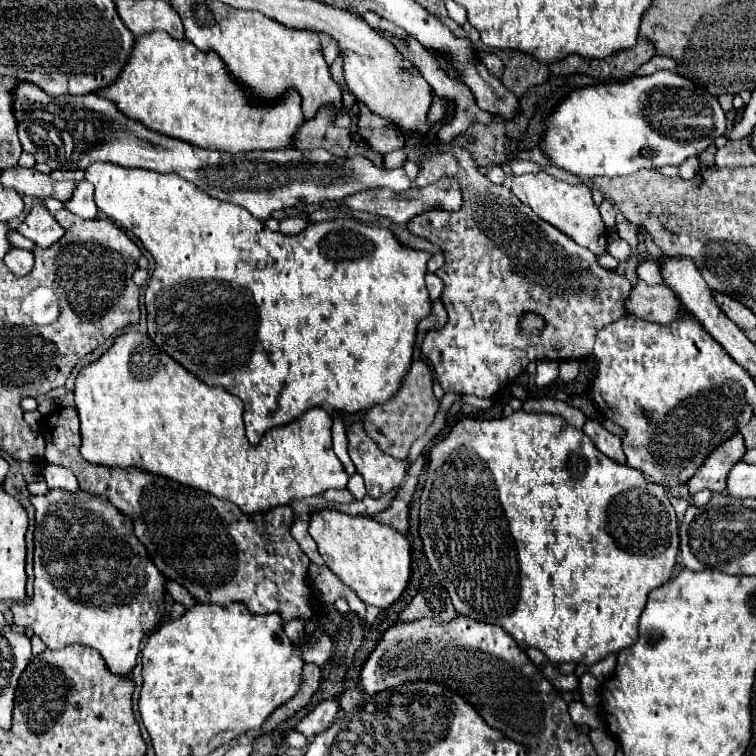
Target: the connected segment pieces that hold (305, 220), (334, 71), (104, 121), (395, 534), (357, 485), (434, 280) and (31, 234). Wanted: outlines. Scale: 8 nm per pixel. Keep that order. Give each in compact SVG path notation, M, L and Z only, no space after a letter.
M289 215L289 217L281 219L281 221L267 219L265 223L267 223L267 227L271 231L281 231L283 235L295 235L295 233L301 233L309 225L309 217L305 217L305 215Z
M341 55L337 56L337 59L331 65L331 77L335 79L335 83L339 83L339 87L343 89L343 91L349 91L347 89L347 83L345 83L344 75L343 75L343 59Z
M17 83L13 91L13 113L17 119L19 141L25 151L35 155L37 163L47 163L51 169L87 169L97 161L109 161L121 167L177 173L207 195L245 207L261 221L273 211L293 207L301 201L321 203L325 199L345 199L357 191L377 187L401 193L411 187L403 169L373 165L365 155L355 155L353 159L335 157L325 149L307 153L297 149L251 153L207 151L181 139L149 131L139 121L127 119L111 101L93 93L83 97L51 97L31 83Z
M325 509L311 517L309 533L319 545L325 565L351 587L365 605L387 609L405 593L411 577L411 545L399 531L371 517L353 517Z
M355 473L355 475L349 479L347 489L351 491L351 495L353 495L357 501L363 499L363 497L367 495L367 489L365 489L365 483L363 483L363 477L361 477L359 473Z
M425 275L425 283L427 283L427 289L429 289L429 295L431 299L439 299L441 297L441 289L443 289L443 283L437 275Z
M37 203L33 205L31 213L25 217L25 221L17 227L17 231L31 239L37 247L51 247L63 237L63 227L53 219L53 215L47 211L45 205Z

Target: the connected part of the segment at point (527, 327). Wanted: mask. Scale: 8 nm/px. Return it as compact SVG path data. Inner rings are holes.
M529 313L529 315L525 315L525 317L523 317L523 321L521 321L521 327L523 327L523 331L525 331L525 333L539 331L539 329L543 327L543 321L541 321L539 317L535 317L533 313Z

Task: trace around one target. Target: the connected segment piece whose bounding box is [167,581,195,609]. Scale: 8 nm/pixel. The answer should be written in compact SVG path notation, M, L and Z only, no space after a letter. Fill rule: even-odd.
M169 581L169 583L167 583L167 591L173 595L173 599L175 599L177 603L185 605L187 609L191 609L191 607L195 605L195 599L193 599L193 597L187 593L187 589L183 589L179 583Z

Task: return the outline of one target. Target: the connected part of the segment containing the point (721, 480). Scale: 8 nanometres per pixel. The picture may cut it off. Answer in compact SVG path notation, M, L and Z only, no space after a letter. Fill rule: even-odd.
M737 433L735 437L731 437L731 441L719 445L719 449L715 449L715 453L707 457L707 461L703 461L701 469L697 469L695 477L691 477L691 481L687 483L689 493L695 495L701 489L721 493L725 489L727 473L737 461L741 461L743 455L745 455L745 443L741 433Z

